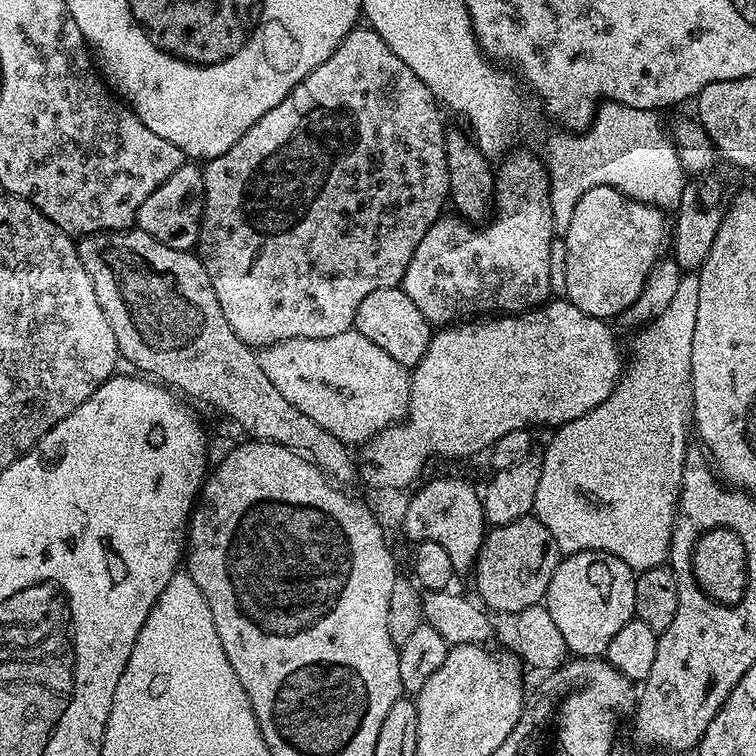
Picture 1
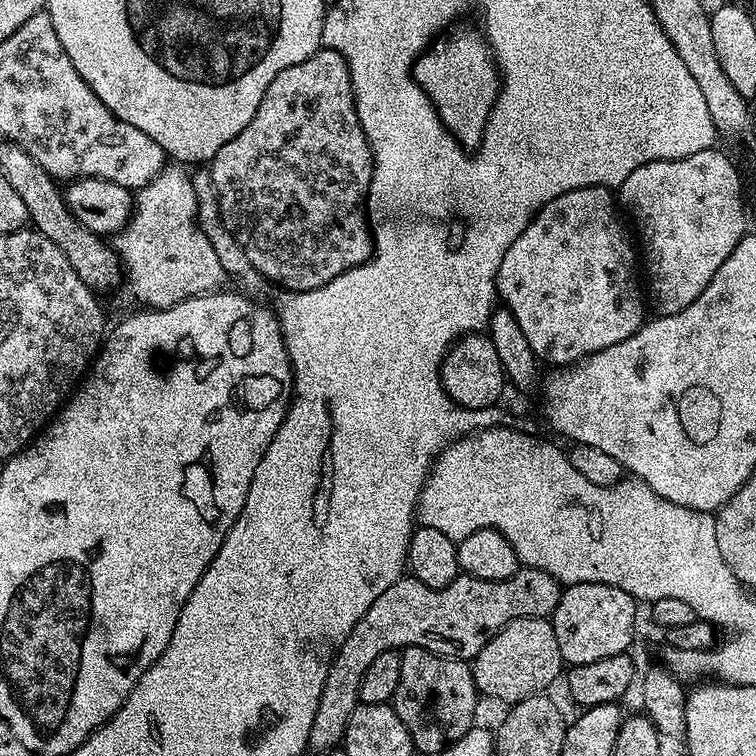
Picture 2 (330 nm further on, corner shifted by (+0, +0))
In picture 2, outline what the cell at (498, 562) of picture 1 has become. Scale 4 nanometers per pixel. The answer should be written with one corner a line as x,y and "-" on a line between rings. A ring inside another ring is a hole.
525,567
505,580
483,580
461,574
445,588
427,588
411,578
394,582
390,590
374,598
374,606
362,614
354,630
350,630
331,657
322,698
318,698
318,714
314,714
314,724
308,731
308,748
328,752
343,741
346,722
350,722
353,708
360,703
358,686
362,674
366,674
366,666
370,666
378,654
425,648
439,656
471,661
482,646
510,622
527,616
551,617
560,601
561,591
560,581
553,576
537,568

